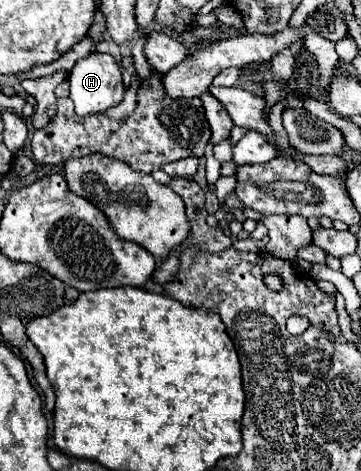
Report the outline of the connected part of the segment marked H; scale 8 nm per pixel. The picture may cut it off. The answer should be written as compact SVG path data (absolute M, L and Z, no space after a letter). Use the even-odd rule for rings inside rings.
M89 54L83 60L77 60L69 74L71 84L71 100L75 102L75 114L77 116L91 116L101 114L107 108L117 106L125 96L125 86L121 80L121 68L109 54Z

